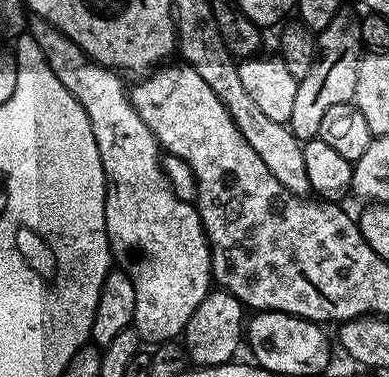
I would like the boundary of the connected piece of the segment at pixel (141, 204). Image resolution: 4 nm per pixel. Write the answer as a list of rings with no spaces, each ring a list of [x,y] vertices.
[[[34,18],[28,24],[29,35],[40,46],[52,74],[64,82],[68,90],[84,106],[88,122],[92,122],[92,134],[100,150],[100,162],[106,175],[106,233],[110,239],[110,251],[117,267],[132,278],[136,290],[136,310],[132,327],[138,331],[139,341],[157,346],[168,340],[178,340],[188,326],[188,318],[196,314],[196,306],[212,290],[210,270],[210,243],[202,225],[197,207],[191,201],[176,198],[170,180],[162,171],[162,156],[158,140],[144,126],[144,118],[136,114],[130,101],[127,85],[122,85],[123,77],[115,69],[105,68],[91,60],[72,38],[68,38],[58,28],[41,18]]]

